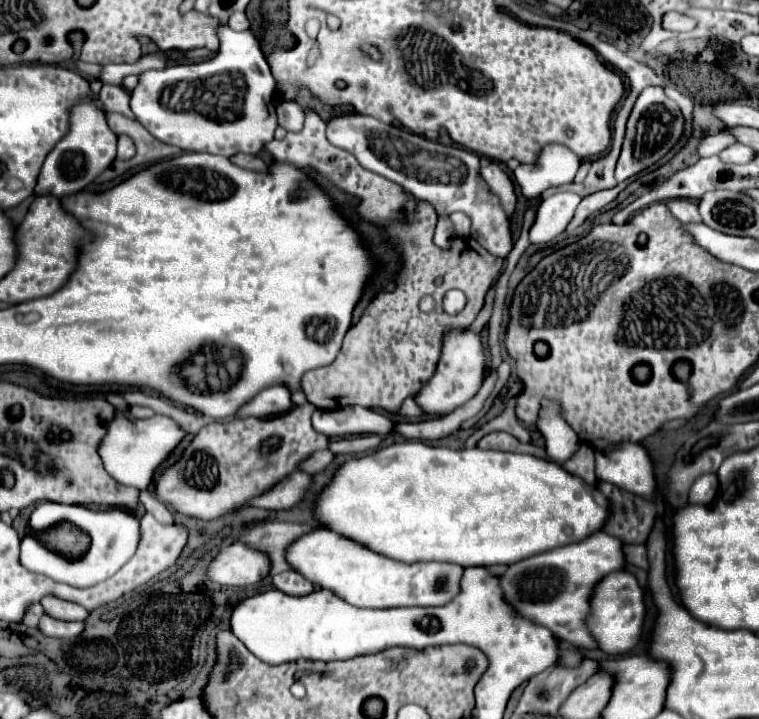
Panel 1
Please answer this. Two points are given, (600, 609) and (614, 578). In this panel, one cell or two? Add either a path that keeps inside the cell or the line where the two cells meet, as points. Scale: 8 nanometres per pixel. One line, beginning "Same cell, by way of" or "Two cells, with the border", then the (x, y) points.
Same cell, by way of (601, 594)

